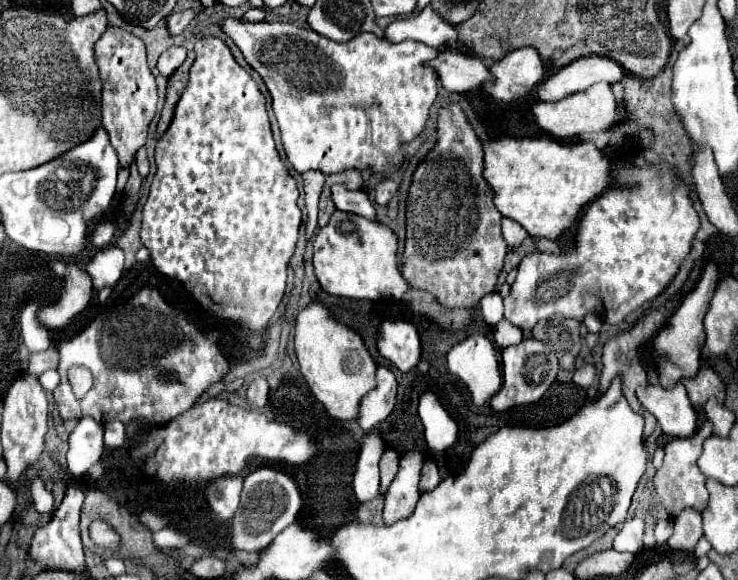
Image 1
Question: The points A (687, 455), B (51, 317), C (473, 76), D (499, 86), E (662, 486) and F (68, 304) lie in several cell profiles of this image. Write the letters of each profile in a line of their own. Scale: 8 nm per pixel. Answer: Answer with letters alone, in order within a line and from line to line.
A E
B F
C
D

